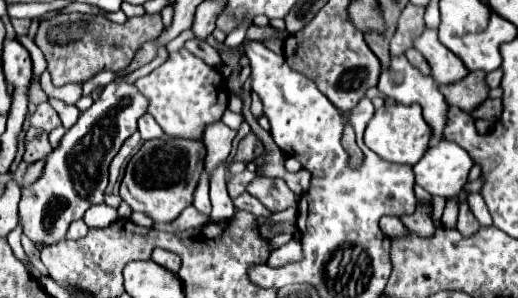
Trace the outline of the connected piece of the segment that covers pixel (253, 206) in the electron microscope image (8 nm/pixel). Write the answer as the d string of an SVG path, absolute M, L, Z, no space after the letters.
M248 192L240 194L238 198L234 198L234 206L236 206L238 210L246 210L246 212L254 214L256 218L268 216L268 214L270 214L269 210L258 202L258 198L254 198L254 196L248 194Z

